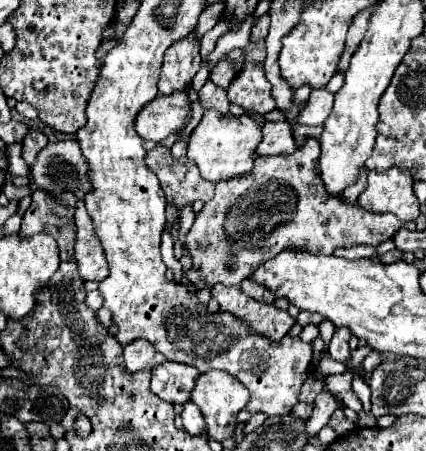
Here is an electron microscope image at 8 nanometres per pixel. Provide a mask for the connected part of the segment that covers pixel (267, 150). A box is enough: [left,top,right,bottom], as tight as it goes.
[256,122,298,156]

